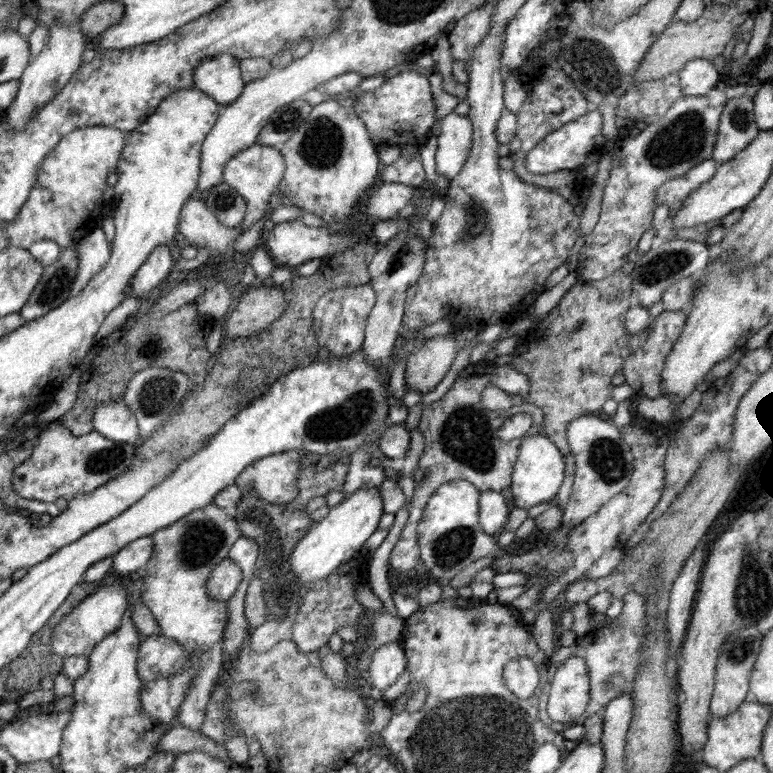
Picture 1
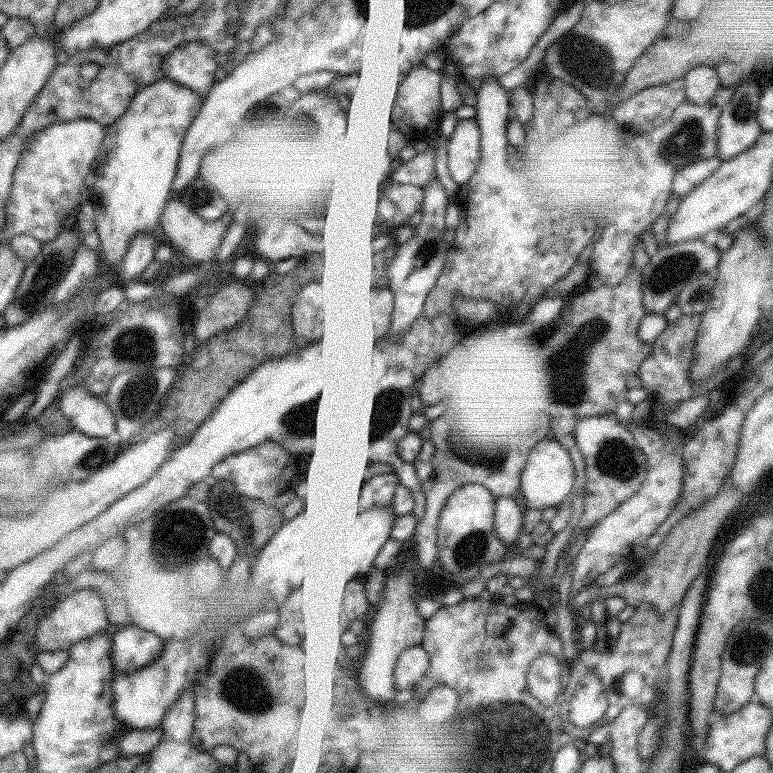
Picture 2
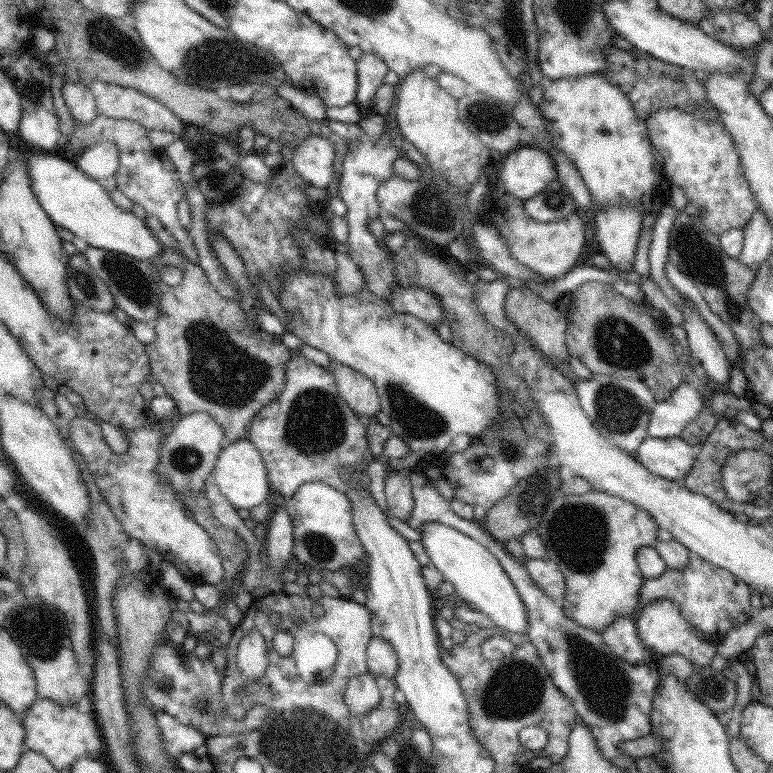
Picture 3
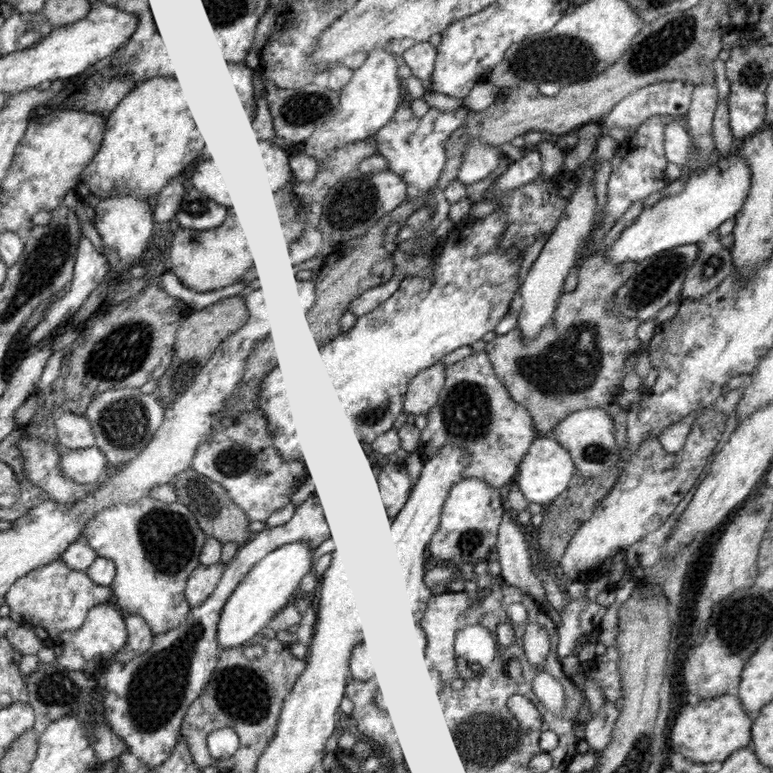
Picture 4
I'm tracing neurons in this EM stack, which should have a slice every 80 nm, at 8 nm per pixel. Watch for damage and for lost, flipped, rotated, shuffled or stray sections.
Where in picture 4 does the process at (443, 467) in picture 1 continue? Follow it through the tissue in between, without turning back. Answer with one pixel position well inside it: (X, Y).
(472, 411)

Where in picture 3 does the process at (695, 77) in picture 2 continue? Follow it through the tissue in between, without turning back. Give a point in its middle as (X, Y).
(83, 105)

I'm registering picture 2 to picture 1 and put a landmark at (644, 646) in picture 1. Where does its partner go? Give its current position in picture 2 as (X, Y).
(656, 648)

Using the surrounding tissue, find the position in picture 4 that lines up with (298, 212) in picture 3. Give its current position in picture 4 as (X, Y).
(488, 207)

